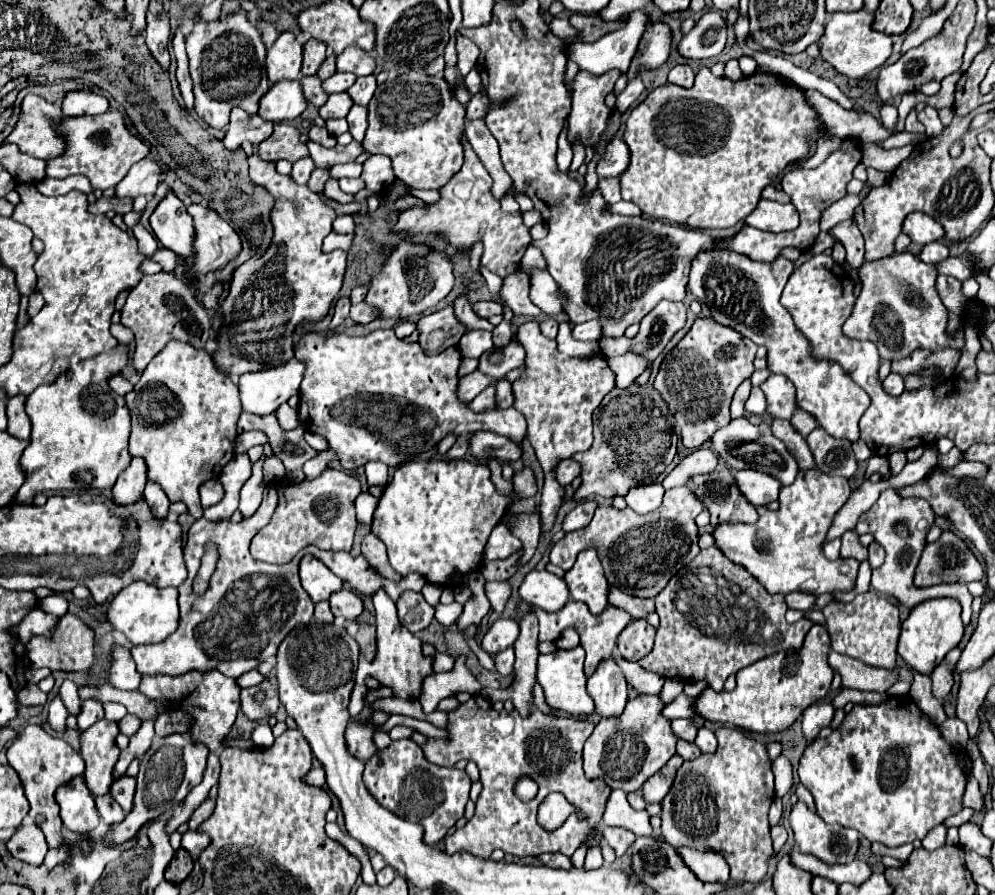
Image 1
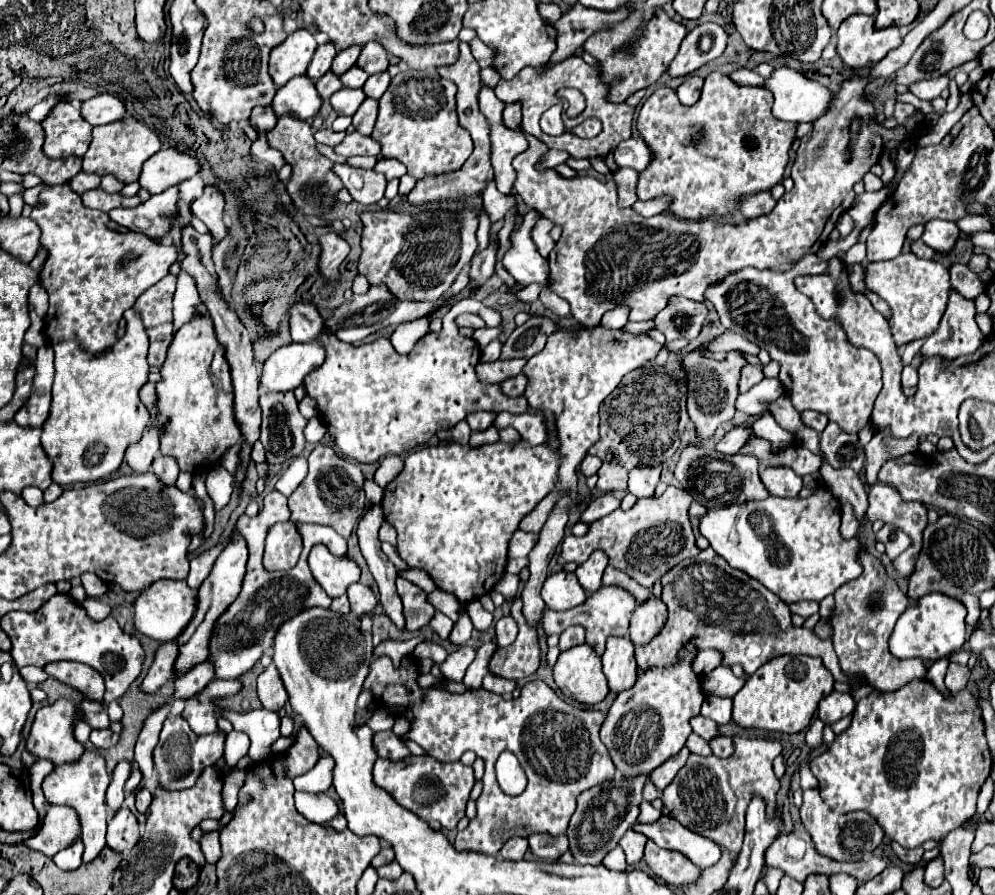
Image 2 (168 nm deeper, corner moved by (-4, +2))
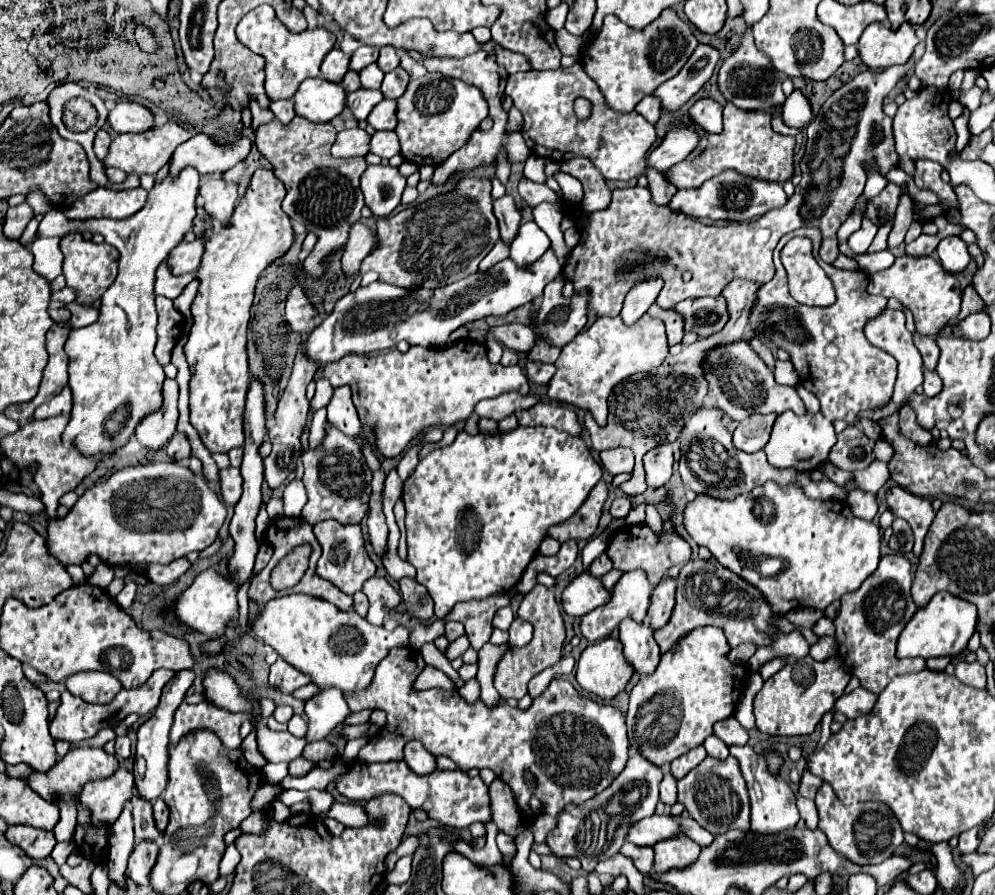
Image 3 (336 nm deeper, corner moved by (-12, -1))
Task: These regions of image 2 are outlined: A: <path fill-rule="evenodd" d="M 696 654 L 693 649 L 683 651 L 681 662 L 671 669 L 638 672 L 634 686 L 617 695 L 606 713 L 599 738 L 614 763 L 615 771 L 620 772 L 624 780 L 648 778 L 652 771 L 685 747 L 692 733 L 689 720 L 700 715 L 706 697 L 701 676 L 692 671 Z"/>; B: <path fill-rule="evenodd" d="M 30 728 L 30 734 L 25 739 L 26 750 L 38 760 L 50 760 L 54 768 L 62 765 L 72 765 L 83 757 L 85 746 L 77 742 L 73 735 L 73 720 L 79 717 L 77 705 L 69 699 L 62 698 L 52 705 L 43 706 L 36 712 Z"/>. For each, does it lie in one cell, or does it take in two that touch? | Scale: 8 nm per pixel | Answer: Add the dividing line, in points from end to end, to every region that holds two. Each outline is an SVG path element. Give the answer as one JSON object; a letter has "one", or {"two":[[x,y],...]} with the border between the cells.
{"A":"one","B":"one"}

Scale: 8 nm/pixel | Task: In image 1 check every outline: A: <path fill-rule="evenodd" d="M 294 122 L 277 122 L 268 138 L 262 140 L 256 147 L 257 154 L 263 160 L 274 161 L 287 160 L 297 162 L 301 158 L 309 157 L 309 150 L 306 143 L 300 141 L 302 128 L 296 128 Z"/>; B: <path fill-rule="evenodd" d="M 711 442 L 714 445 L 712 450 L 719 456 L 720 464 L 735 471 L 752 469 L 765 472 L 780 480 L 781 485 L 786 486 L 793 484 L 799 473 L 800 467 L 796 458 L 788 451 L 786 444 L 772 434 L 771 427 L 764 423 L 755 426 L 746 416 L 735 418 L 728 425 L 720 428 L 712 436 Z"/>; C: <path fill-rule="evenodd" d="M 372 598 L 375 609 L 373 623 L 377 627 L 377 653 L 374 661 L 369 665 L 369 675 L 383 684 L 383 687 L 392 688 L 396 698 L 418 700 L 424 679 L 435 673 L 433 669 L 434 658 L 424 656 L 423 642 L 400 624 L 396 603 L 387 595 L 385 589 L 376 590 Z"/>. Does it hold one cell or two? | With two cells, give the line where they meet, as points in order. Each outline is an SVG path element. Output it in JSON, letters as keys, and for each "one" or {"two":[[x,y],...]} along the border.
{"A":"one","B":"one","C":"one"}

